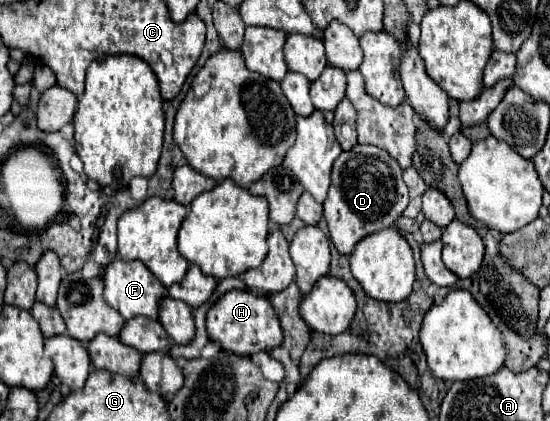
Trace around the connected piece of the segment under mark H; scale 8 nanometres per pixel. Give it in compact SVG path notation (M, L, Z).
M231 290L221 296L207 314L207 330L213 342L219 342L223 350L239 356L251 356L257 352L267 352L283 344L281 322L267 296L259 296L249 290Z

